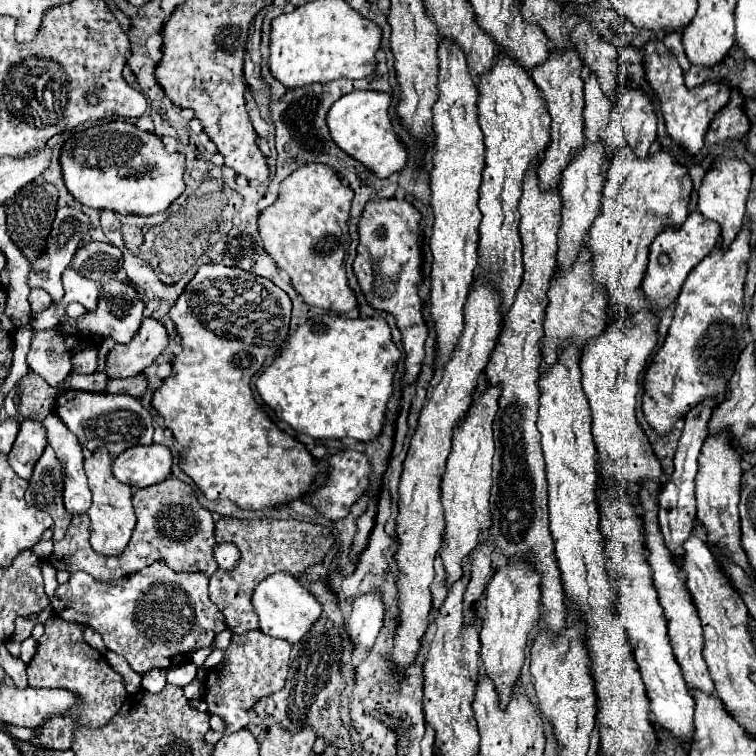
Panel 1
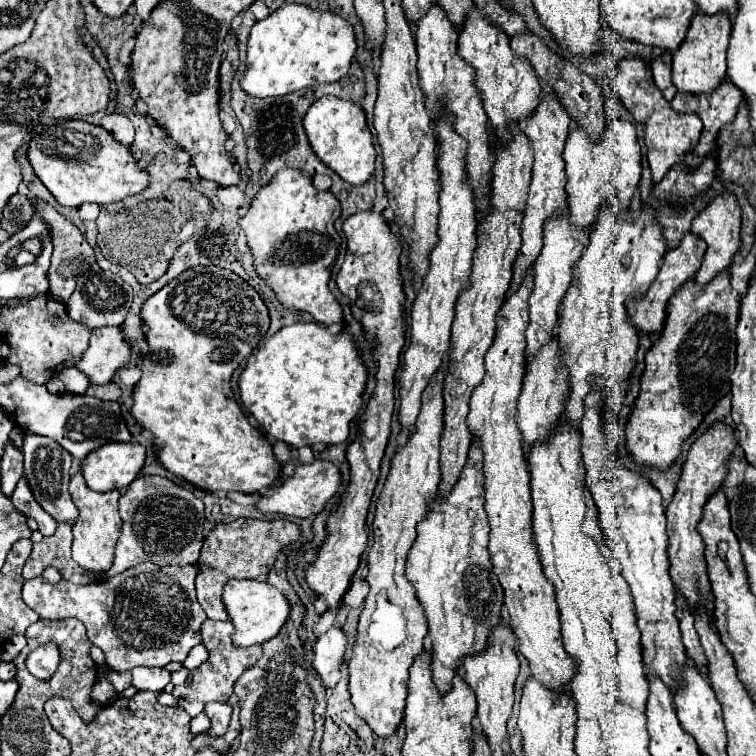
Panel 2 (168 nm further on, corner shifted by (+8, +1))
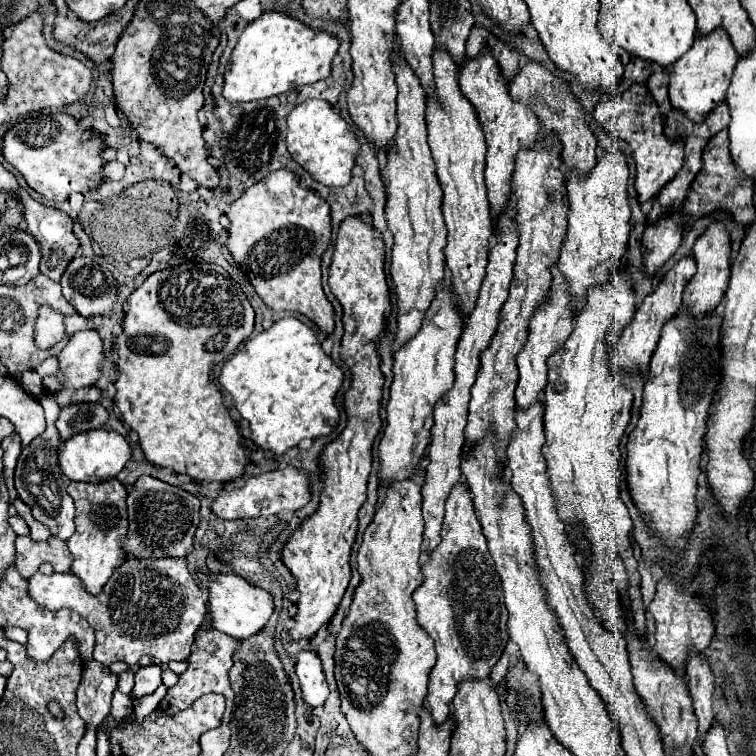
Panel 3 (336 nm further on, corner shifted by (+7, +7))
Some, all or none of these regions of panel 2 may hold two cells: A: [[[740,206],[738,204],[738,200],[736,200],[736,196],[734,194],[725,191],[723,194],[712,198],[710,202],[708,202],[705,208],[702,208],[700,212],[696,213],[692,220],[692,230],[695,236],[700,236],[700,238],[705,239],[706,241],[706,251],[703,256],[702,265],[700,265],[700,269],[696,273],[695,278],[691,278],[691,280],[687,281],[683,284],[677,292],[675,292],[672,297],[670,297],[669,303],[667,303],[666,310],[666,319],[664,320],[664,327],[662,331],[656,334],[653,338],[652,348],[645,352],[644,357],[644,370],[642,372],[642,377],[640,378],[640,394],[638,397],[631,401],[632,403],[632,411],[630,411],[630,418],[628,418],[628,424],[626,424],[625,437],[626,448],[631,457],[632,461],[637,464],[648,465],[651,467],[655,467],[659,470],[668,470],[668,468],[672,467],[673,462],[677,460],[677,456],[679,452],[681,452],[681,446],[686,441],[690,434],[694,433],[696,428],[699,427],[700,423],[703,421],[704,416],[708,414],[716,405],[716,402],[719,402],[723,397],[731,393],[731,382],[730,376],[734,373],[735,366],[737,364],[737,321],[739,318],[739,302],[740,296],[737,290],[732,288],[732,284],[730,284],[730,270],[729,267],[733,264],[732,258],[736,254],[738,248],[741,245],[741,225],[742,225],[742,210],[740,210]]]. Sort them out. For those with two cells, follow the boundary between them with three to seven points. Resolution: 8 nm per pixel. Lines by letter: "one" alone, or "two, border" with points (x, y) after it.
A: two, border (728, 269), (718, 272), (704, 283), (694, 278)

